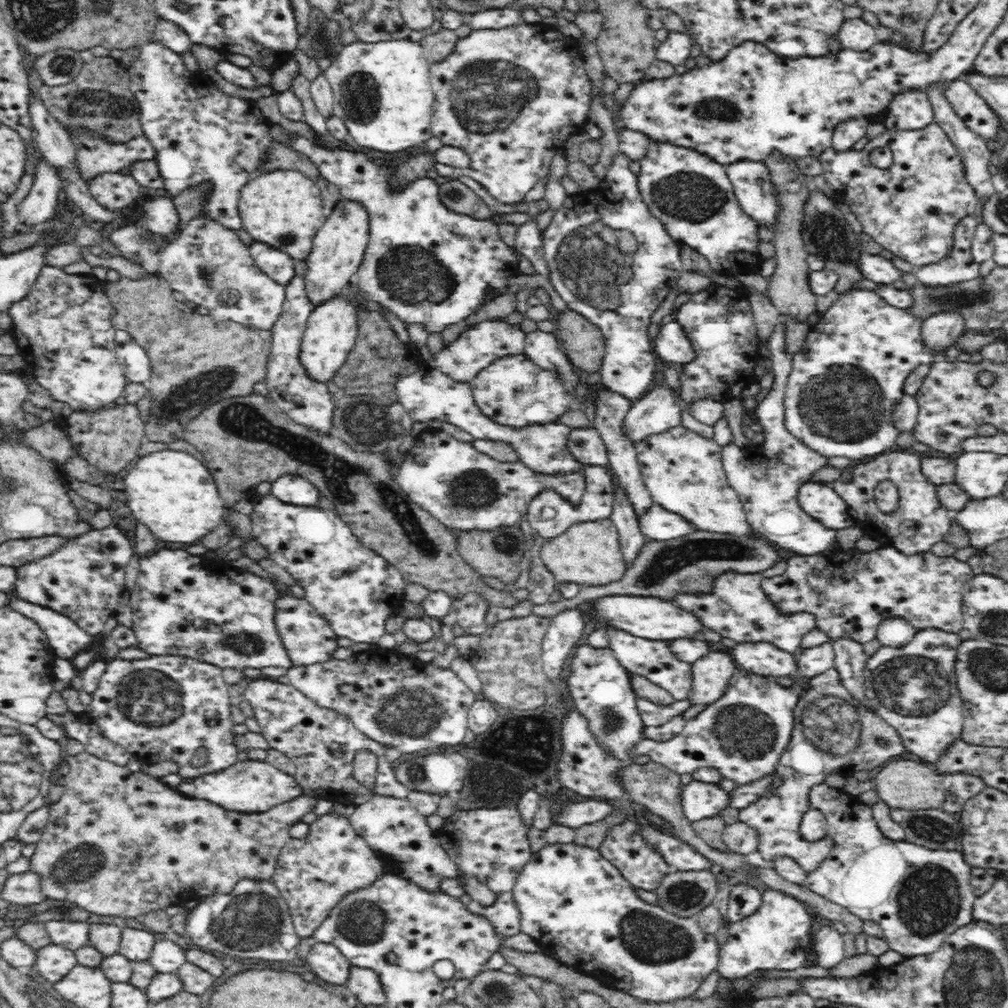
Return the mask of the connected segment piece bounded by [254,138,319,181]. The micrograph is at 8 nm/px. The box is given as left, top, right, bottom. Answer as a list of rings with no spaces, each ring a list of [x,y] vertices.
[[[271,138],[262,152],[262,156],[256,160],[255,174],[268,171],[298,171],[309,180],[316,181],[319,178],[318,169],[310,159],[292,147]]]

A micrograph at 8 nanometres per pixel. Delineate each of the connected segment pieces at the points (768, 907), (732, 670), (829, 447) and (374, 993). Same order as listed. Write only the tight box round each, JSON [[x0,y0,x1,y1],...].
[[717,889,816,980],[689,651,738,704],[785,289,941,460],[346,966,386,1006]]

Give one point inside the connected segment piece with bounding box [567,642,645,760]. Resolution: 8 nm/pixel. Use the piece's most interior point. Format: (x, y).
(600, 687)

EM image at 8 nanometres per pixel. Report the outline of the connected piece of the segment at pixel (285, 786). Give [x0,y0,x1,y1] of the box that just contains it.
[174,759,304,814]

